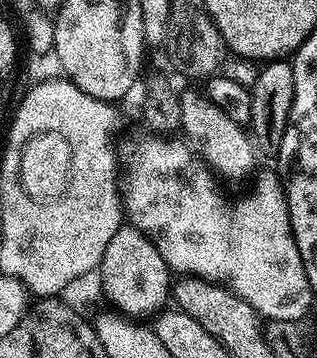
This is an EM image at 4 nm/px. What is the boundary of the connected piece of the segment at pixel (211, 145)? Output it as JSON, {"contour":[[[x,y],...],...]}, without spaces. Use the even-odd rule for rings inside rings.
{"contour":[[[189,91],[180,96],[181,100],[181,131],[189,138],[202,163],[218,176],[226,175],[229,179],[241,179],[253,171],[253,151],[255,144],[250,132],[240,123],[236,123],[223,111],[216,107],[202,94],[196,95]]]}

